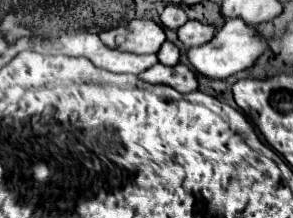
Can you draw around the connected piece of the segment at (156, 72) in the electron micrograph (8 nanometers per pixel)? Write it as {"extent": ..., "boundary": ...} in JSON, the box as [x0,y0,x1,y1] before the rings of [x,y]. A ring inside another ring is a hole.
{"extent":[137,64,197,94],"boundary":[[[155,64],[149,70],[141,72],[137,78],[145,80],[149,84],[167,84],[181,94],[189,94],[189,92],[197,90],[195,72],[189,66],[183,66],[183,64],[177,64],[177,66]]]}

